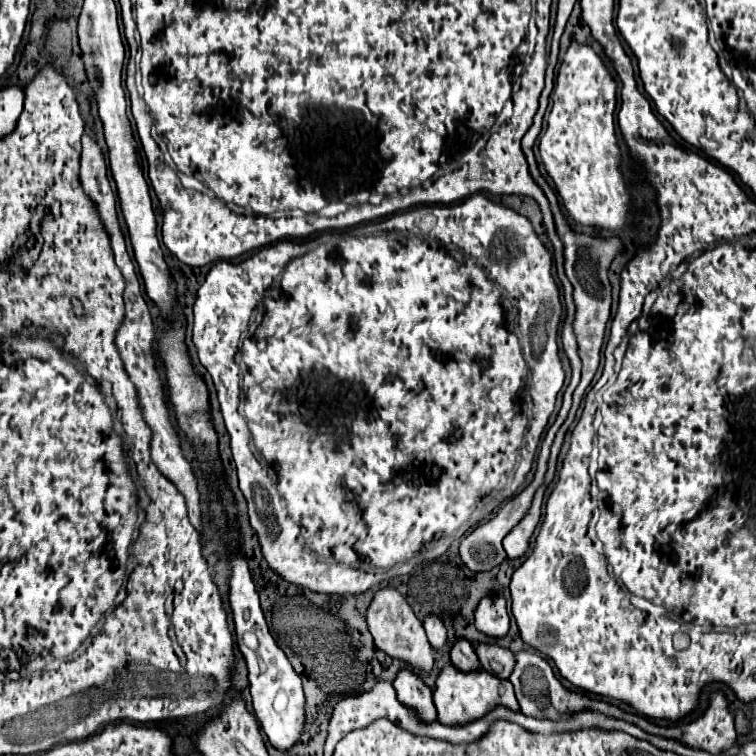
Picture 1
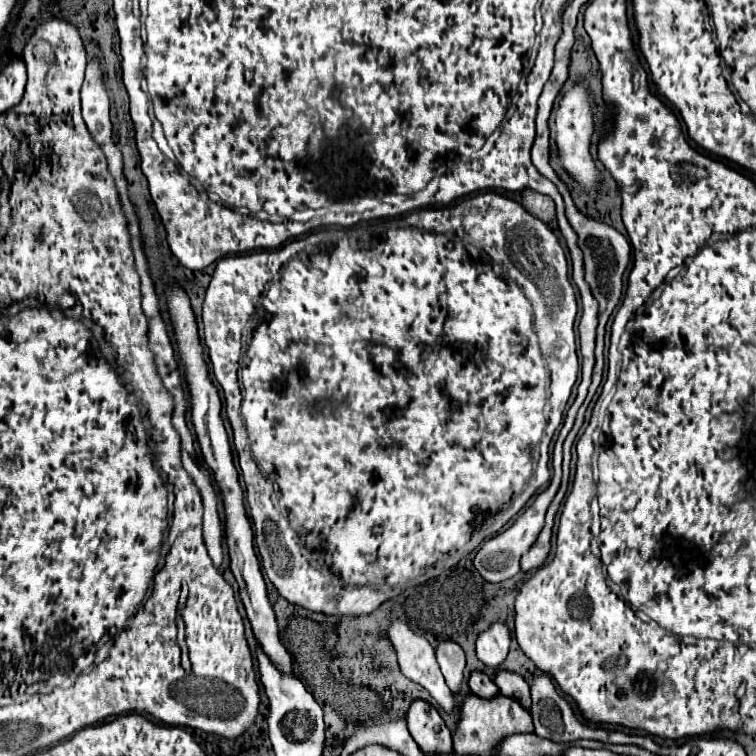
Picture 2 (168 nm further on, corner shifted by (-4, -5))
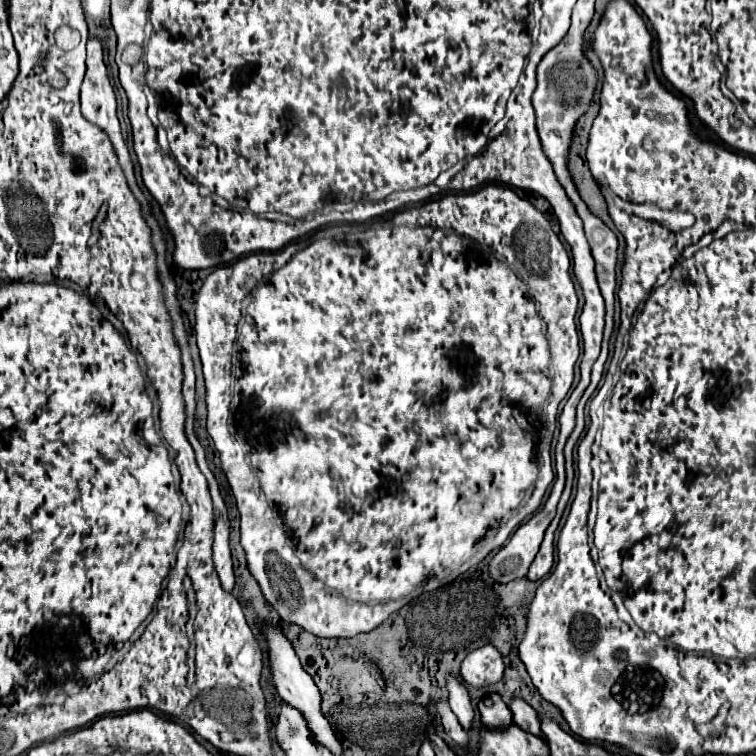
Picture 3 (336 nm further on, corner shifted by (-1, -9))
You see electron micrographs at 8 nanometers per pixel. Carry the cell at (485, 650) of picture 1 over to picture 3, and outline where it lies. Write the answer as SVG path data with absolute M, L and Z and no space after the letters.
M518 697L510 699L508 707L510 707L512 719L514 719L514 723L516 723L518 727L522 727L524 731L528 731L528 733L532 733L532 735L542 737L540 727L538 727L538 713L534 711L534 707L530 707L524 699L518 699Z

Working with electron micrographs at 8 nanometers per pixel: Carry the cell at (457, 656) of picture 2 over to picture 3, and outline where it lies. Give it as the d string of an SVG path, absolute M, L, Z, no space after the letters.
M448 673L448 675L446 675L446 689L448 689L450 707L452 707L452 711L456 713L460 725L462 725L464 729L470 729L474 711L472 711L472 705L470 705L470 697L468 697L466 687L462 685L462 681L460 681L458 677L454 677L452 673Z

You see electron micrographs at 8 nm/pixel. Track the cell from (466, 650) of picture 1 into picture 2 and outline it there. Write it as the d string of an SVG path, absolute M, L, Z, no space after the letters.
M479 671L471 673L471 677L469 677L469 687L471 687L471 691L473 691L477 697L483 697L483 699L493 699L493 697L499 695L497 685L495 685L485 673L479 673Z

